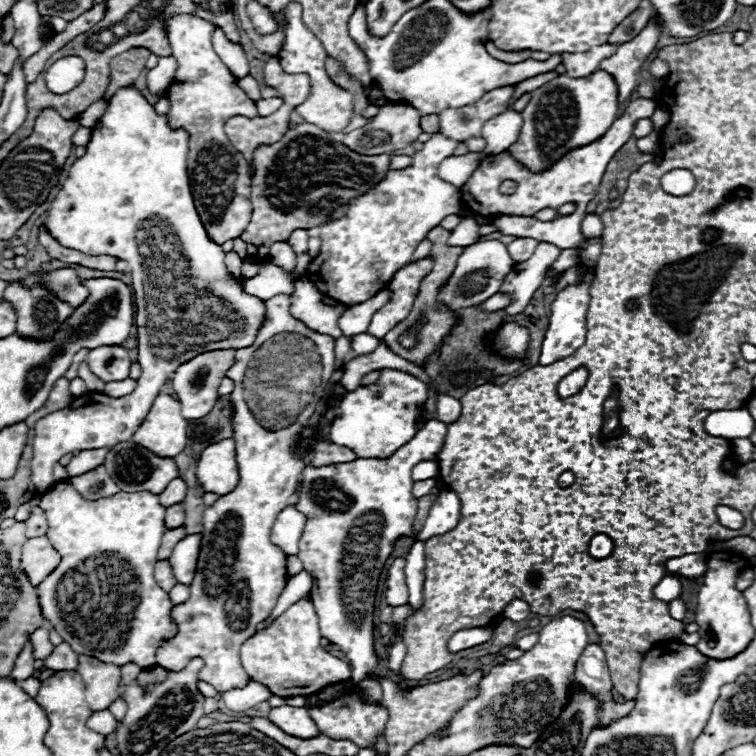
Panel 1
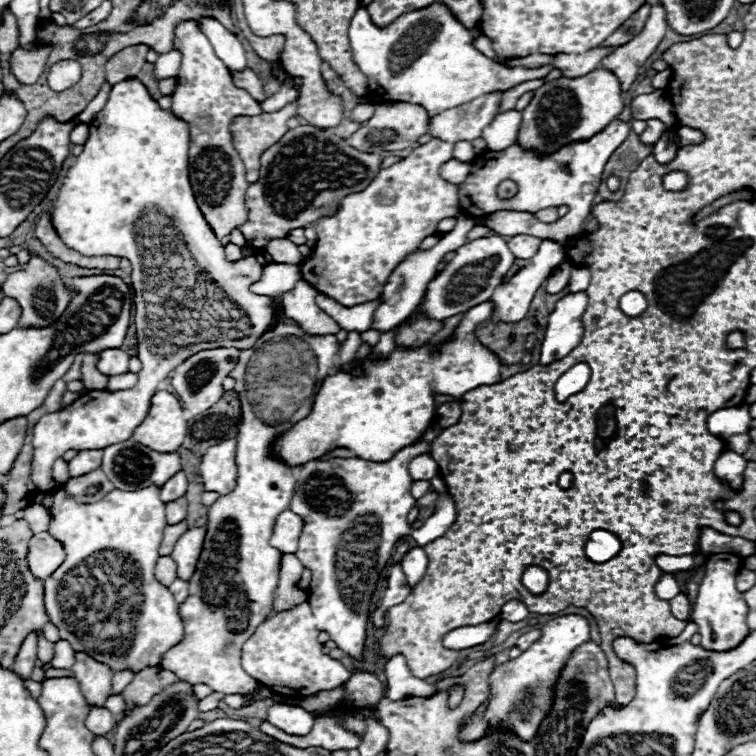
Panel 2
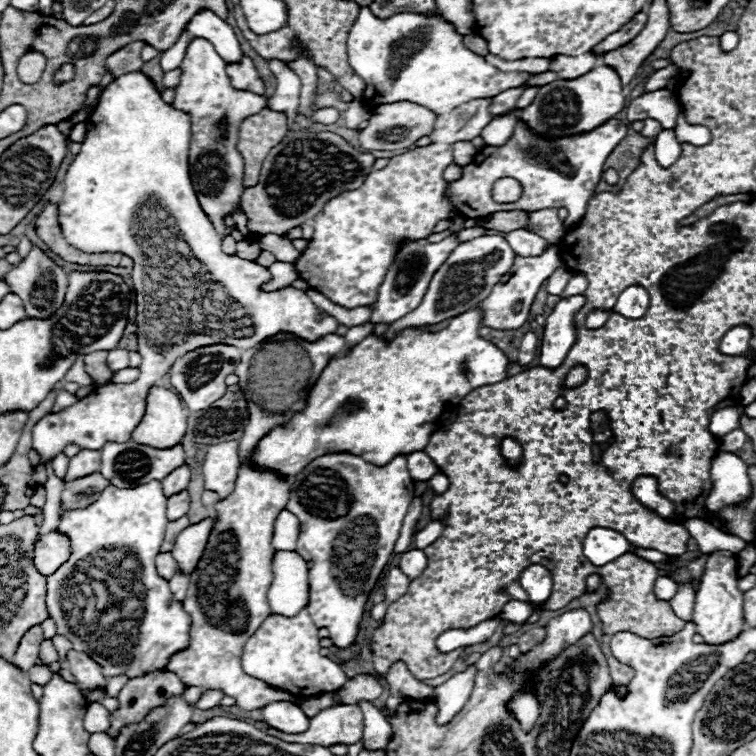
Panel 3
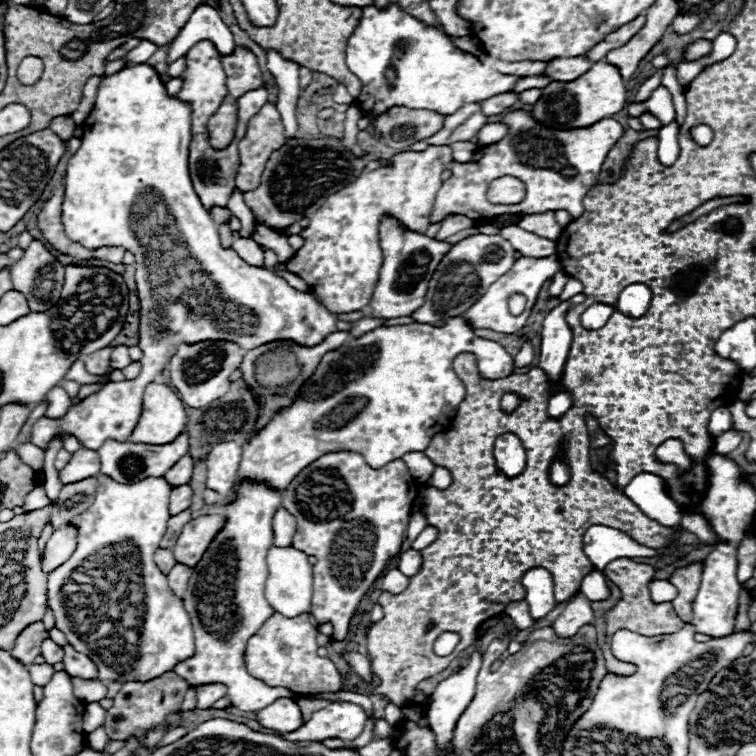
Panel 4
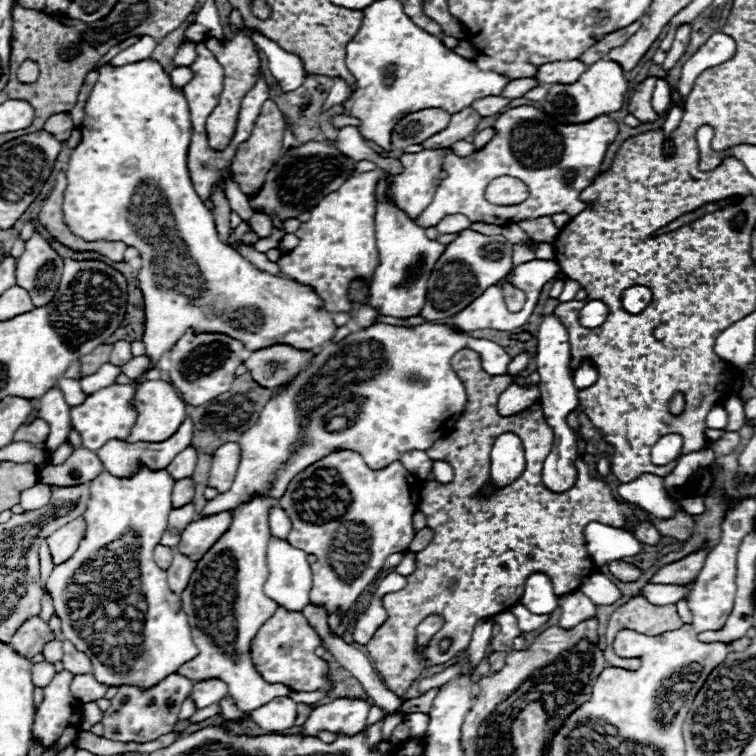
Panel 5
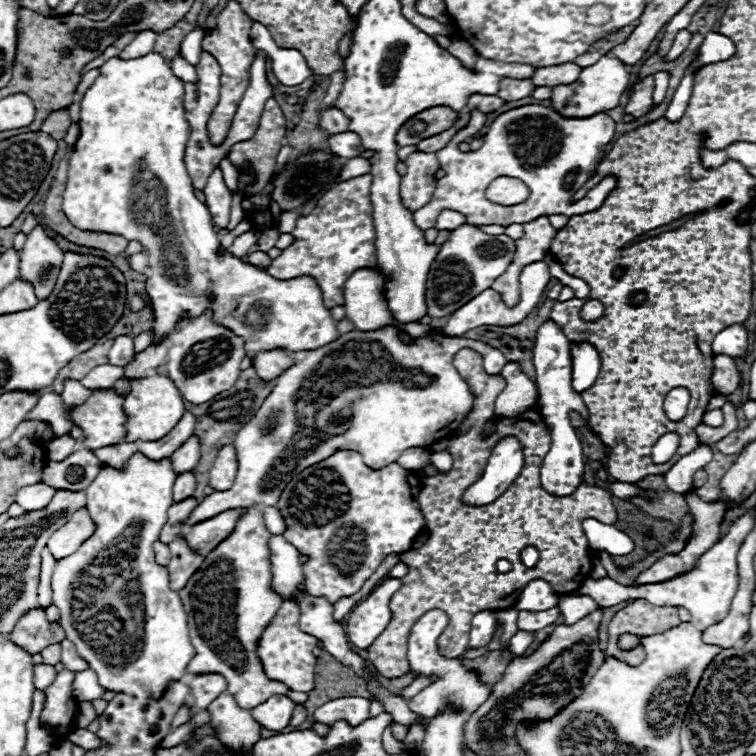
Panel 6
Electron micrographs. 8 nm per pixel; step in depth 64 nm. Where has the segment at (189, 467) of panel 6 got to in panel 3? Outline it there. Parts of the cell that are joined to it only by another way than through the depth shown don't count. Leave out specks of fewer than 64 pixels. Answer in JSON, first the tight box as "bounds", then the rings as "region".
{"bounds":[162,466,190,498],"region":[[[186,466],[176,468],[172,474],[168,474],[168,476],[162,480],[164,496],[170,498],[170,496],[186,490],[186,488],[188,488],[188,482],[190,482],[190,470],[188,470]]]}

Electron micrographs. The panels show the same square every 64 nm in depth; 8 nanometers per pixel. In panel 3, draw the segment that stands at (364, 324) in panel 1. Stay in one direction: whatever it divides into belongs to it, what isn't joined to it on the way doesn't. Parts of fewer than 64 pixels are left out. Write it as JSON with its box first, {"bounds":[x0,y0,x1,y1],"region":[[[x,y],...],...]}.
{"bounds":[308,290,372,328],"region":[[[308,290],[308,296],[312,298],[312,302],[314,302],[322,312],[334,316],[334,318],[338,320],[338,324],[344,324],[344,326],[352,328],[352,326],[362,325],[370,321],[372,312],[370,306],[356,307],[353,309],[340,308],[340,306],[336,306],[336,304],[328,302],[326,296],[322,296],[322,294],[316,292],[316,290]]]}

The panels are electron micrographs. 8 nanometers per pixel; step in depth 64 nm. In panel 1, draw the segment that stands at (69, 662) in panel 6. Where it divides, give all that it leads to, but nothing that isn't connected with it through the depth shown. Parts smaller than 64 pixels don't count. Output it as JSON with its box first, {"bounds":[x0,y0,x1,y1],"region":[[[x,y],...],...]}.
{"bounds":[78,656,120,710],"region":[[[78,656],[78,674],[86,682],[86,700],[92,710],[106,710],[120,698],[120,666],[100,662],[92,656]]]}

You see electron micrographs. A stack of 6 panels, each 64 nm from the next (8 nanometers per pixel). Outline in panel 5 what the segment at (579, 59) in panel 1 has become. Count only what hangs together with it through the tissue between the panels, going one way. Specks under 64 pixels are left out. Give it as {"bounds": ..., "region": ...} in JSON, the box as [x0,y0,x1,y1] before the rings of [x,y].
{"bounds":[536,60,586,84],"region":[[[564,60],[554,64],[544,64],[538,68],[536,80],[540,84],[572,84],[580,78],[582,72],[586,72],[586,64],[580,60]]]}

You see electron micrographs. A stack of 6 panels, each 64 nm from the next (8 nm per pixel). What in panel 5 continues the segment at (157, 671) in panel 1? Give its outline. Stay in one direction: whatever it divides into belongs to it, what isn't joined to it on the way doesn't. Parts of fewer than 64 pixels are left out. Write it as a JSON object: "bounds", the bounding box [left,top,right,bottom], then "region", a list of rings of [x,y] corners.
{"bounds":[102,674,192,742],"region":[[[170,674],[160,684],[146,690],[134,686],[118,688],[118,694],[112,698],[112,706],[104,712],[102,718],[104,736],[120,742],[148,742],[162,734],[172,732],[180,712],[180,704],[186,700],[186,696],[190,696],[190,692],[192,692],[192,682],[180,674]]]}

